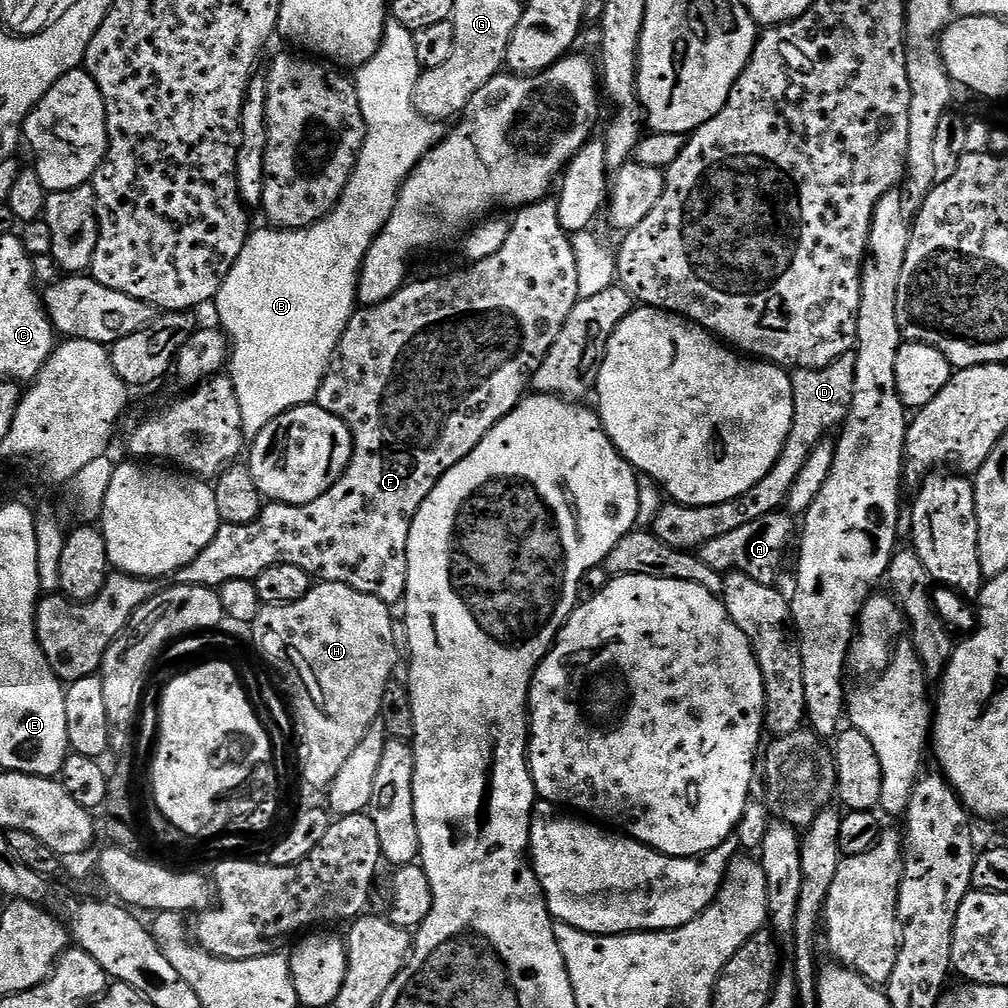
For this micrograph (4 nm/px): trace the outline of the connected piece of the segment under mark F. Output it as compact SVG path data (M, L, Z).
M545 198L539 200L537 204L528 204L527 207L519 209L520 216L508 229L506 242L502 242L502 250L498 254L492 254L490 258L484 258L469 263L469 268L464 268L461 272L452 272L449 276L440 276L437 280L416 280L405 283L404 287L399 288L386 302L378 302L367 306L357 307L353 312L342 338L332 355L332 361L328 364L328 372L324 375L324 381L320 383L320 389L314 401L322 410L330 410L342 422L349 426L360 424L358 428L358 447L352 453L352 460L348 463L348 469L344 471L344 476L326 494L314 498L314 502L305 504L278 504L268 502L260 509L260 516L254 518L254 522L245 524L225 524L221 523L218 534L190 562L185 568L179 568L174 573L174 580L177 584L189 584L190 586L206 586L207 588L219 589L226 582L235 580L255 581L262 570L270 566L279 564L289 564L298 566L306 570L309 576L317 581L326 584L345 584L362 594L370 594L378 598L389 606L399 605L404 599L406 590L406 578L408 577L408 543L410 542L410 526L418 514L418 510L429 500L434 490L434 486L440 483L440 479L448 475L451 468L455 468L458 462L466 458L486 438L488 431L494 427L506 414L510 414L516 405L524 399L529 391L532 375L542 366L550 346L554 346L554 338L562 330L566 318L570 318L570 310L581 300L578 286L578 265L575 261L574 246L572 236L564 232L558 216L559 202L556 198Z

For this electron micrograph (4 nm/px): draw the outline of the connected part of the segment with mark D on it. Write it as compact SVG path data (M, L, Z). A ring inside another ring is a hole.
M850 351L839 356L830 366L825 368L797 368L791 373L792 393L794 394L794 422L790 426L790 434L782 446L782 454L774 462L774 466L746 494L724 504L711 504L690 508L686 504L667 502L656 512L650 531L666 546L674 549L698 550L710 538L718 535L718 527L724 516L740 516L736 518L755 518L769 516L771 512L783 509L788 503L788 495L802 470L806 466L806 458L818 446L820 440L835 433L848 417L854 394L854 378L856 377L856 354Z

